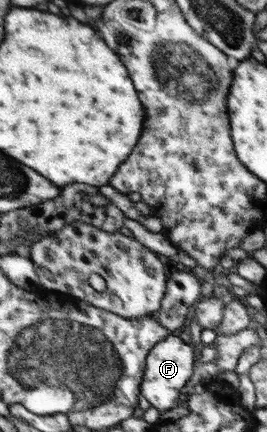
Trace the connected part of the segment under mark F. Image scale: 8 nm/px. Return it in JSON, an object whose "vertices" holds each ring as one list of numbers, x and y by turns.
{"vertices":[[177,333,167,336,162,342,154,347,147,359,147,369,143,380,143,395,152,405,163,412,177,407,177,399,181,395,181,389,189,383,193,377,195,360,198,351,190,344,185,343]]}

